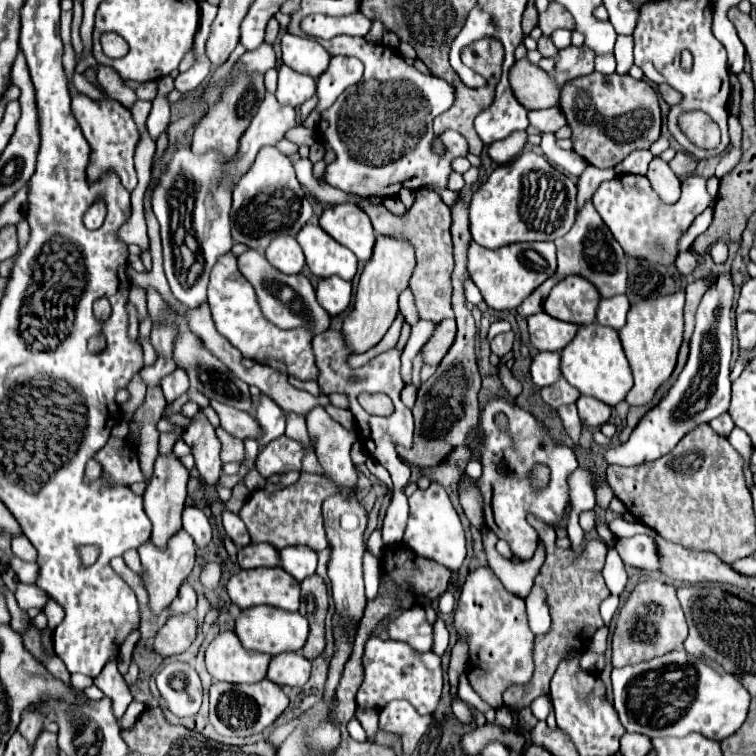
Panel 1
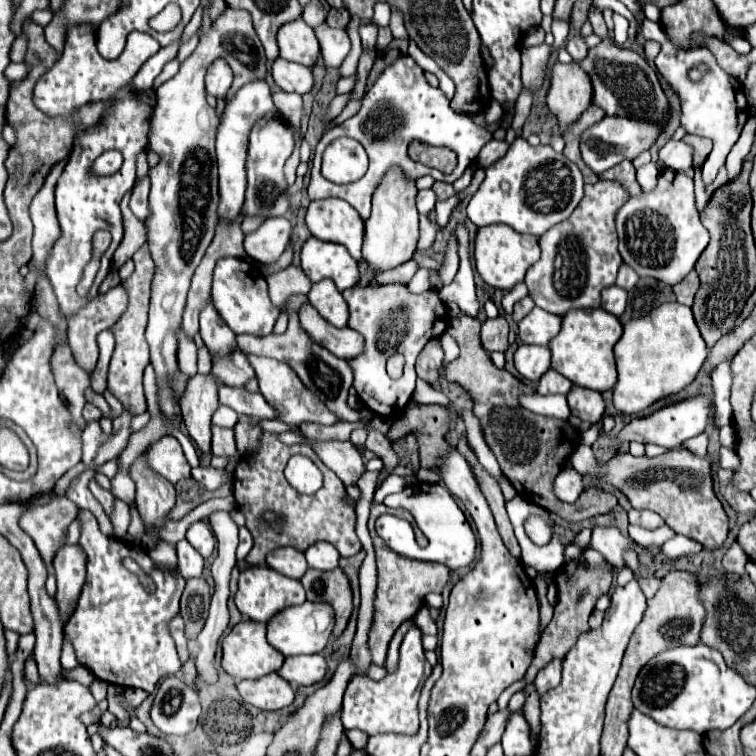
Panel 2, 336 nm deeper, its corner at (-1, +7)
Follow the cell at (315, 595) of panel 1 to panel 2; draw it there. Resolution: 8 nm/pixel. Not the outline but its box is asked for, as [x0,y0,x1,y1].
[301,569,353,637]

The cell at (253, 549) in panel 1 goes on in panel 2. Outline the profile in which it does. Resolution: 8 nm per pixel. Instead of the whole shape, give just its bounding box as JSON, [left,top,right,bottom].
[267,547,307,579]

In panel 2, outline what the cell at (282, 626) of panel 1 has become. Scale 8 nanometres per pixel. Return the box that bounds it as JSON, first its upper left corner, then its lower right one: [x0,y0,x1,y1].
[267,601,335,657]

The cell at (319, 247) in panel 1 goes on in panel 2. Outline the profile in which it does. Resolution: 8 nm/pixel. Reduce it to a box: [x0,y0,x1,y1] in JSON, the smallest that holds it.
[301,237,361,291]

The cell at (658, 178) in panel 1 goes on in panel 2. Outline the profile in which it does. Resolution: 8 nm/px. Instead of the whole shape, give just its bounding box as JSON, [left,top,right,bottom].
[659,139,693,171]

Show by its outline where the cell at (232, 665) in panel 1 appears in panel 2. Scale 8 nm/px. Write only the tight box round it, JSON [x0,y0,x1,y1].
[221,621,285,681]

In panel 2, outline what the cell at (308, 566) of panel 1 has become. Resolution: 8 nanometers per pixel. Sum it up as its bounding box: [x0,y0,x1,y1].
[305,543,341,571]

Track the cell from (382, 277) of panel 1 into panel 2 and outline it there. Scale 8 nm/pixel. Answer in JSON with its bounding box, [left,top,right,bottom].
[363,169,419,271]

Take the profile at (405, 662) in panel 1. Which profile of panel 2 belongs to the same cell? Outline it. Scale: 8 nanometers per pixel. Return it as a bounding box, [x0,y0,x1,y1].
[343,625,425,735]

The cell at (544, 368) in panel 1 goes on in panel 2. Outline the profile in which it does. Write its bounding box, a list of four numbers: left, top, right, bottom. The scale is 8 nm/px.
[515,345,551,381]

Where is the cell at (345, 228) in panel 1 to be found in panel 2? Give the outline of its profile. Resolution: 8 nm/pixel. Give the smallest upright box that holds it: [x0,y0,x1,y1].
[307,199,363,259]

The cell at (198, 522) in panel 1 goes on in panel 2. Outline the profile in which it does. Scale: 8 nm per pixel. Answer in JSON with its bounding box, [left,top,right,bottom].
[187,521,215,559]

